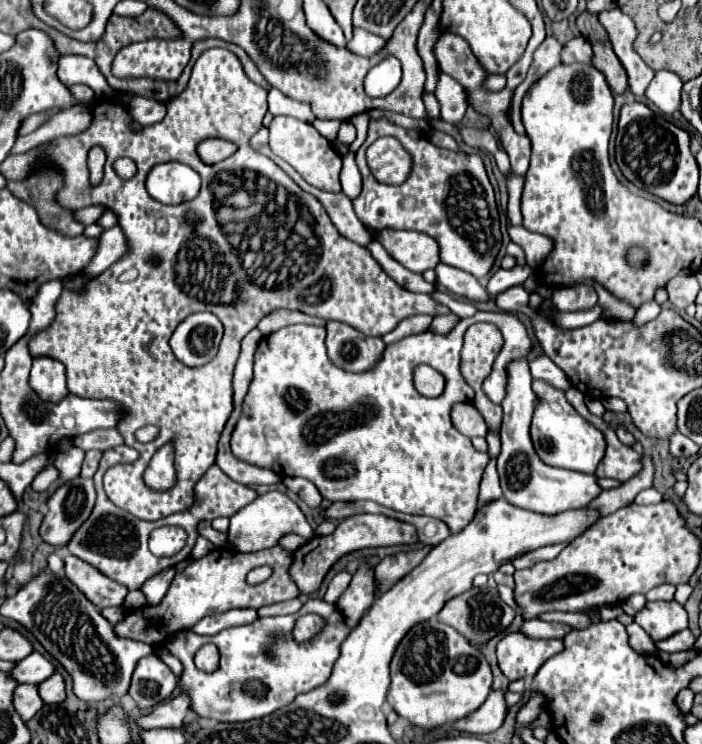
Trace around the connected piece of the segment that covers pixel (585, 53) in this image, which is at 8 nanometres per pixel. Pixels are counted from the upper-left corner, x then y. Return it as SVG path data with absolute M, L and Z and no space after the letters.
M574 36L562 48L562 62L564 64L590 62L590 58L592 58L592 46L584 36Z

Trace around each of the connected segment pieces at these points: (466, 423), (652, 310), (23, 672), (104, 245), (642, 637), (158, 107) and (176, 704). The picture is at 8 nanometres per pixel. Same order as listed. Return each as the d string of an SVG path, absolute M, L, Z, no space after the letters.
M460 402L454 404L452 408L452 420L456 430L466 434L468 438L474 436L486 436L486 422L480 416L480 412L470 404L470 402Z
M648 300L648 302L640 304L640 308L638 308L638 312L636 312L636 316L634 316L632 322L637 326L642 326L644 322L656 318L658 314L660 314L660 306L654 300Z
M32 652L24 660L20 660L10 672L8 672L18 684L40 684L48 676L54 674L54 666L38 652Z
M118 224L112 226L112 228L108 228L108 230L104 230L102 236L100 236L98 252L92 258L90 266L86 268L86 274L98 276L106 268L110 268L118 260L122 260L122 256L126 256L128 252L130 252L128 240L126 240L126 236L124 236L124 232L122 232L122 228Z
M634 622L630 626L626 626L628 630L628 636L630 636L630 646L636 650L636 652L642 652L642 654L656 654L656 646L654 642L646 636L646 632Z
M134 96L130 102L130 116L140 122L142 126L152 126L158 124L166 115L166 106L156 100L150 98L142 98L142 96Z
M178 694L176 698L154 706L150 714L136 718L136 724L140 728L178 728L188 712L190 702L186 698L186 694Z

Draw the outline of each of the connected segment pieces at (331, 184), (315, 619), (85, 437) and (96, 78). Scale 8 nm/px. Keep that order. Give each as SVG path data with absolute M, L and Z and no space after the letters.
M272 120L270 146L274 146L276 156L280 156L288 164L292 164L298 170L298 174L308 183L322 190L338 193L338 187L341 187L342 156L310 124L298 122L298 120Z
M304 614L304 616L300 616L296 620L292 636L298 642L306 642L312 636L316 636L324 626L326 626L326 620L322 620L322 616L318 616L318 614Z
M108 428L108 430L92 430L92 432L86 432L82 436L74 436L72 444L76 448L82 448L82 450L100 450L100 452L106 452L110 448L122 446L124 438L118 434L116 428Z
M60 56L58 58L58 78L64 86L86 84L96 96L110 96L110 86L100 74L94 60L86 56Z

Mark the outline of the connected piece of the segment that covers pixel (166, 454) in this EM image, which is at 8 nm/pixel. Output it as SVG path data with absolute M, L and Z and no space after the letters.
M164 446L156 452L146 470L146 484L155 491L163 491L174 484L174 452L172 446Z

